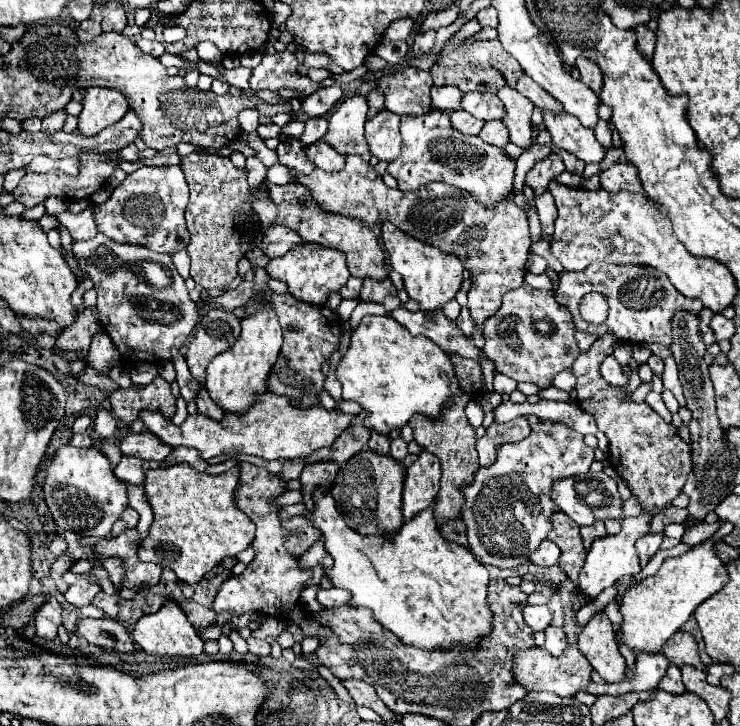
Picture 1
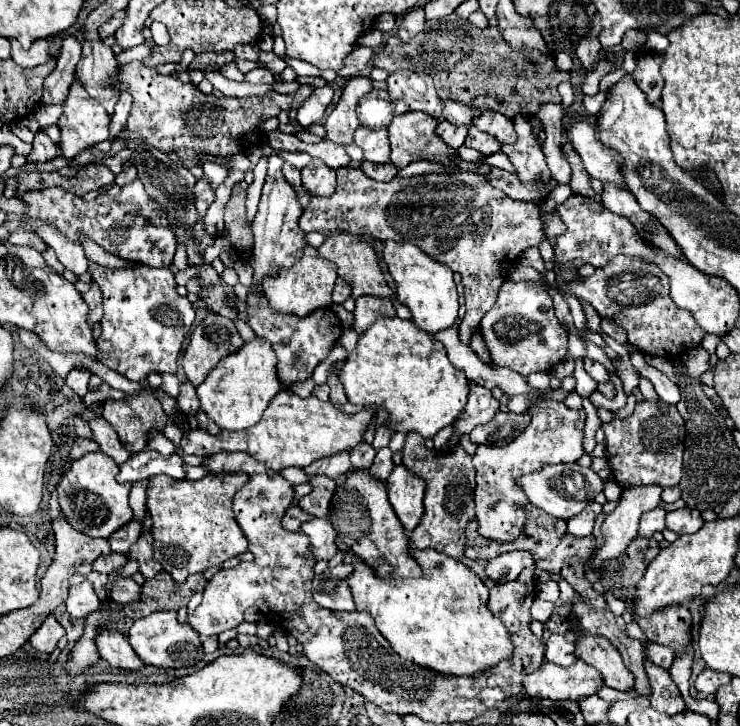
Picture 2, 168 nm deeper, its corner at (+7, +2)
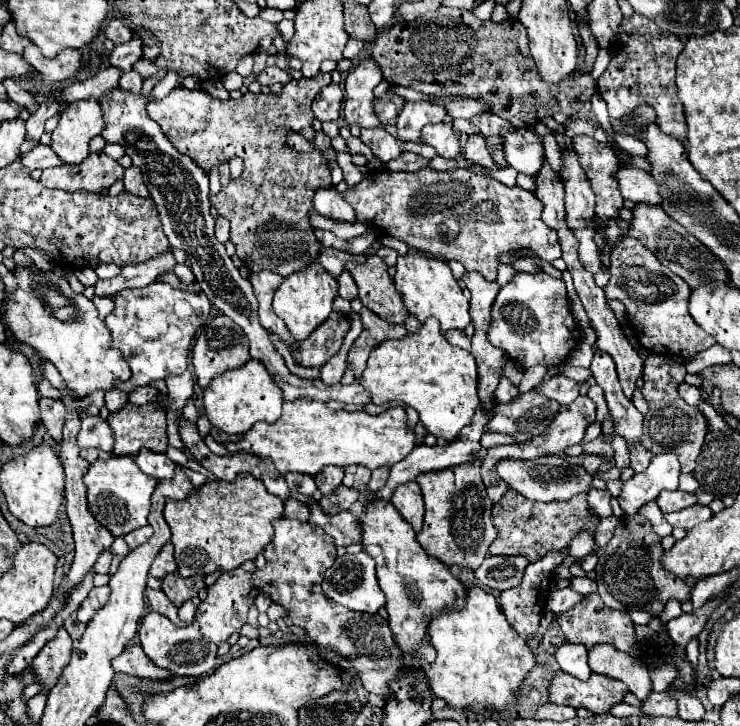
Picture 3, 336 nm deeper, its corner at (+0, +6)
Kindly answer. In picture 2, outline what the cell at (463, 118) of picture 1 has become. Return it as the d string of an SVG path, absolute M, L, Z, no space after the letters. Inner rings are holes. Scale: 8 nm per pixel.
M443 120L443 122L439 122L439 126L437 126L437 136L449 146L449 148L453 148L453 150L457 150L459 146L463 146L463 142L465 142L465 138L467 138L467 126L453 126L453 124L449 124L447 120Z

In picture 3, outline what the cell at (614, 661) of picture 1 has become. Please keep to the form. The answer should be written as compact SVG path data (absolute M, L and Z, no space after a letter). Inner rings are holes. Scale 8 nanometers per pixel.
M596 644L588 648L588 664L592 672L616 678L628 686L640 700L644 700L652 692L652 682L648 670L640 660L634 660L622 650L616 650L608 644Z

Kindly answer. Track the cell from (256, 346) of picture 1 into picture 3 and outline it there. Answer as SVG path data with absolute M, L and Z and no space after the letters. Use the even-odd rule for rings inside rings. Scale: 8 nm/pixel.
M250 358L250 362L246 362L242 368L216 376L216 380L204 388L204 410L210 418L210 424L230 434L244 434L260 420L276 422L282 414L282 404L284 396L274 376L268 374L260 360L254 358Z

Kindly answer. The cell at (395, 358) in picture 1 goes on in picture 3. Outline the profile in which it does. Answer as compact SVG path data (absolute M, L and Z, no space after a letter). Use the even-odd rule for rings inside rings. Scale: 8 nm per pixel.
M428 318L418 332L406 334L400 340L384 340L374 346L360 376L360 384L370 392L372 404L408 404L418 412L420 422L430 434L452 442L480 406L476 394L478 374L472 354L448 344L438 326L440 324L434 318Z

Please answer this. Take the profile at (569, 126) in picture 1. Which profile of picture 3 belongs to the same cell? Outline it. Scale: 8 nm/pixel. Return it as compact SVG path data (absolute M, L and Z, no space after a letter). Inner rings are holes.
M620 166L614 172L614 180L618 184L618 190L626 200L632 202L646 202L646 204L660 204L658 186L652 180L652 176L646 170L632 168L632 166Z

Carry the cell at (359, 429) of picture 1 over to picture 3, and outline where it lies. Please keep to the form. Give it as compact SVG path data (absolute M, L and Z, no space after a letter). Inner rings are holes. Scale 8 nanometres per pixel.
M326 466L320 476L316 476L316 482L318 482L318 490L322 494L330 494L340 482L342 482L342 476L344 476L344 468L338 468L338 466Z

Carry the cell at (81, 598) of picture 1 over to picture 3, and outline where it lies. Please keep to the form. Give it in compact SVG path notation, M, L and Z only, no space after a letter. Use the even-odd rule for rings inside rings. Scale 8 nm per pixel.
M100 586L100 588L94 588L90 594L88 594L88 598L80 604L80 610L76 612L76 616L78 616L78 620L80 622L90 622L90 618L92 618L92 614L100 608L100 606L104 606L104 602L108 600L108 594L110 594L110 586Z

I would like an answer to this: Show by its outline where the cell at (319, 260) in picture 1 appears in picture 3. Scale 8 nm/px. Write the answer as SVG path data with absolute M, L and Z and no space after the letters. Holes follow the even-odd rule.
M312 264L296 274L284 278L274 294L274 310L286 322L290 334L296 340L304 340L318 324L322 324L332 312L332 300L338 294L338 280L330 276L322 266Z

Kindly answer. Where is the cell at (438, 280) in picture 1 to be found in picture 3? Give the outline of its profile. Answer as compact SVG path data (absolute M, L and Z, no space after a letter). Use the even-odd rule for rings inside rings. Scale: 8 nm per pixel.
M410 250L404 256L398 256L396 262L396 290L400 290L404 304L410 314L414 314L420 322L426 318L436 318L440 322L440 330L450 330L450 328L460 328L464 330L470 324L470 314L468 314L468 300L462 294L462 288L458 286L456 278L452 276L452 270L446 262L438 258L430 258L422 252Z

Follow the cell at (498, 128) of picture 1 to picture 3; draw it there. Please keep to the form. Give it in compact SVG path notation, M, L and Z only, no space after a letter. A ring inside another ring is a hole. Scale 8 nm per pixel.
M470 134L462 152L464 152L464 156L468 160L472 160L472 162L476 162L480 166L486 166L490 170L498 170L498 164L492 158L492 154L490 154L490 150L486 146L486 138L482 134Z

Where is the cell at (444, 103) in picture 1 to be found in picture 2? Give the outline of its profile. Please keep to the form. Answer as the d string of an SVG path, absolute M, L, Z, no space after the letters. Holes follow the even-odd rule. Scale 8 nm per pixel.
M445 102L445 110L443 110L443 116L447 122L455 124L455 126L473 126L473 118L477 116L477 108L469 108L469 106L463 106L459 102L453 102L447 106Z

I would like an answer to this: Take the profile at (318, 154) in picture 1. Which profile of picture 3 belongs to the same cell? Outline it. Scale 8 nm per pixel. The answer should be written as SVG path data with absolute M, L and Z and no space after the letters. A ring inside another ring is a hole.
M320 186L312 202L314 202L314 210L326 218L344 220L344 222L352 222L354 218L352 206L344 200L344 196L336 190L336 186L328 186L328 188Z

